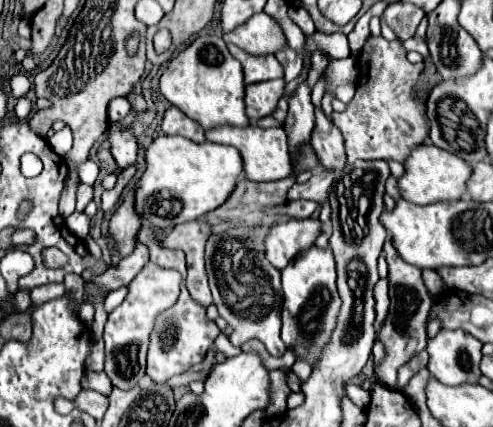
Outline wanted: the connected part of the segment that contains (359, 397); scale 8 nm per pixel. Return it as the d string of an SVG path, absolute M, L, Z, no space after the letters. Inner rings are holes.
M350 385L350 399L358 405L358 407L362 407L362 409L366 409L368 407L368 399L366 399L366 391L362 389L362 387L355 387Z

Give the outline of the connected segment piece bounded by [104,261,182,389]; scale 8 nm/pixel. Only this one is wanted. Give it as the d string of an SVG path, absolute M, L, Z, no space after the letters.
M148 261L128 285L128 295L122 301L122 305L118 305L108 315L108 323L104 329L104 343L106 343L104 373L110 377L114 387L132 389L144 377L148 339L152 335L156 315L160 315L162 311L166 311L177 301L181 279L180 273L176 270L165 269Z

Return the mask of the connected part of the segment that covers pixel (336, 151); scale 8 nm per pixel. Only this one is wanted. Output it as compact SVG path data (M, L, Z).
M322 107L316 109L316 125L312 129L310 143L322 167L342 169L346 165L346 151L344 151L344 139L340 135L340 129L324 115Z

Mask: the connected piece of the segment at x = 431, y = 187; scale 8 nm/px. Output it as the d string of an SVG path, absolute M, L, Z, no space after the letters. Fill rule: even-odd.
M416 145L408 159L404 161L404 175L398 177L398 191L402 199L418 203L418 205L428 205L436 201L452 201L452 199L462 199L464 197L464 183L470 177L472 169L466 161L460 157L434 147L434 145Z

